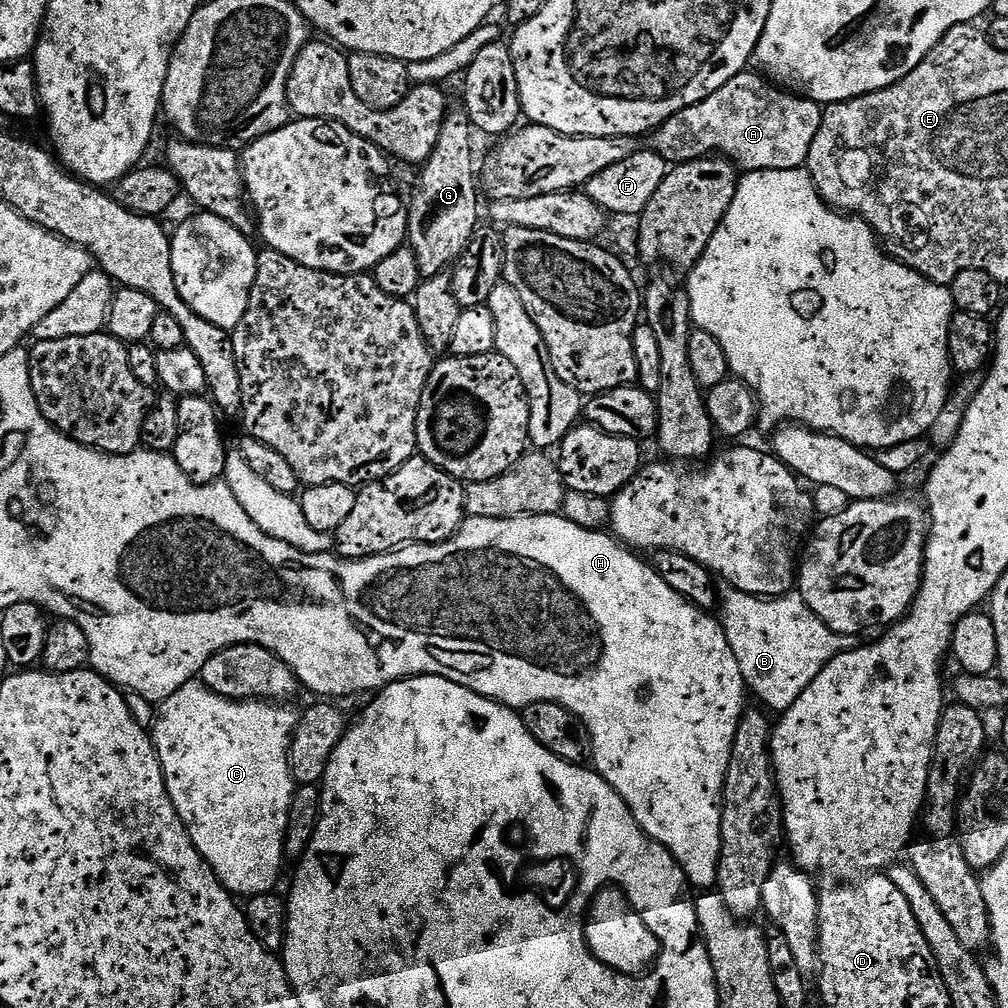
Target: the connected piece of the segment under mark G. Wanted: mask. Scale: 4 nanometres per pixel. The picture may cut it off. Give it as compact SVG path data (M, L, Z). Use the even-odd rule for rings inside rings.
M462 106L449 107L438 142L428 161L419 169L420 177L407 205L406 244L414 250L414 258L418 258L421 277L449 271L466 250L481 223L481 193L478 191L478 168L472 165L472 136L474 129L468 111Z

